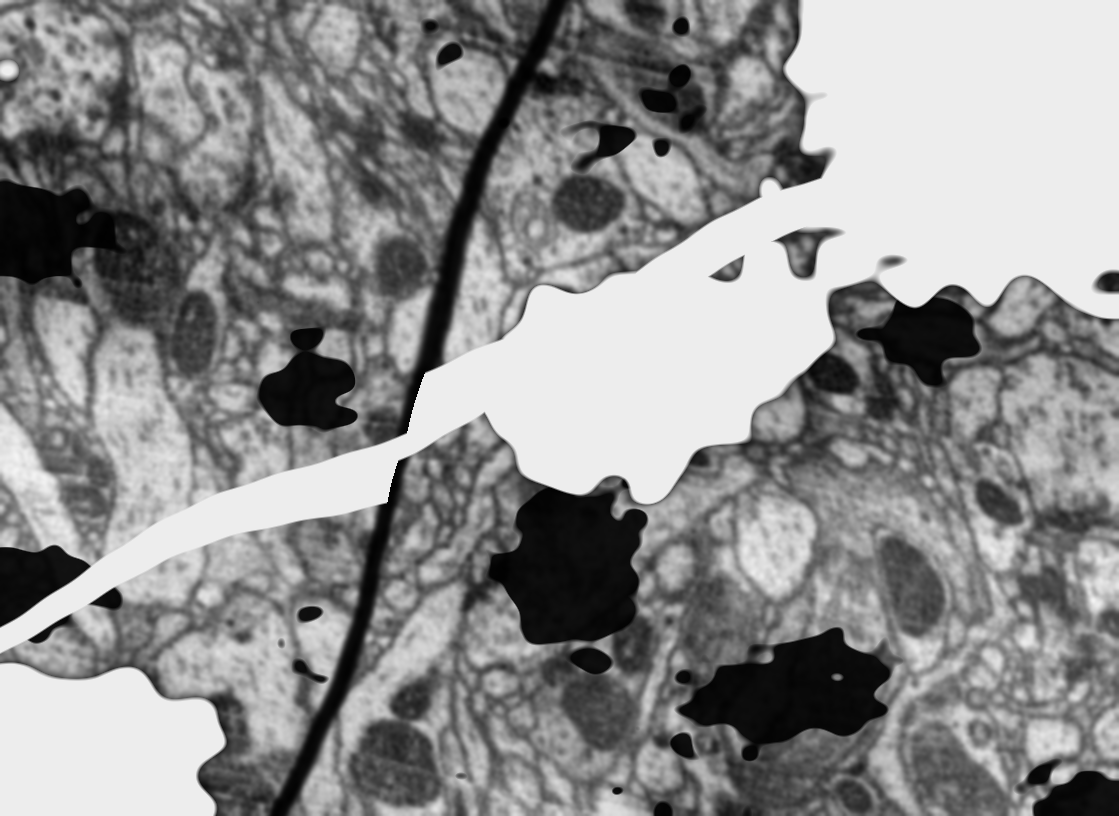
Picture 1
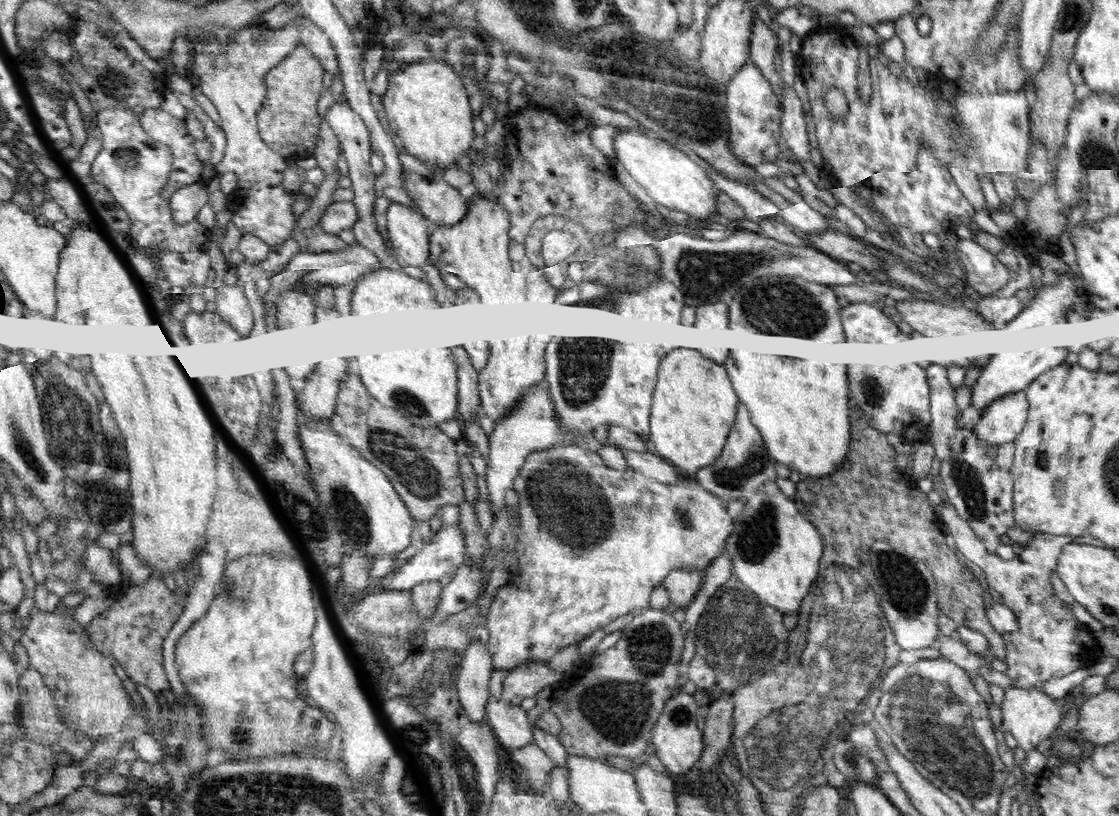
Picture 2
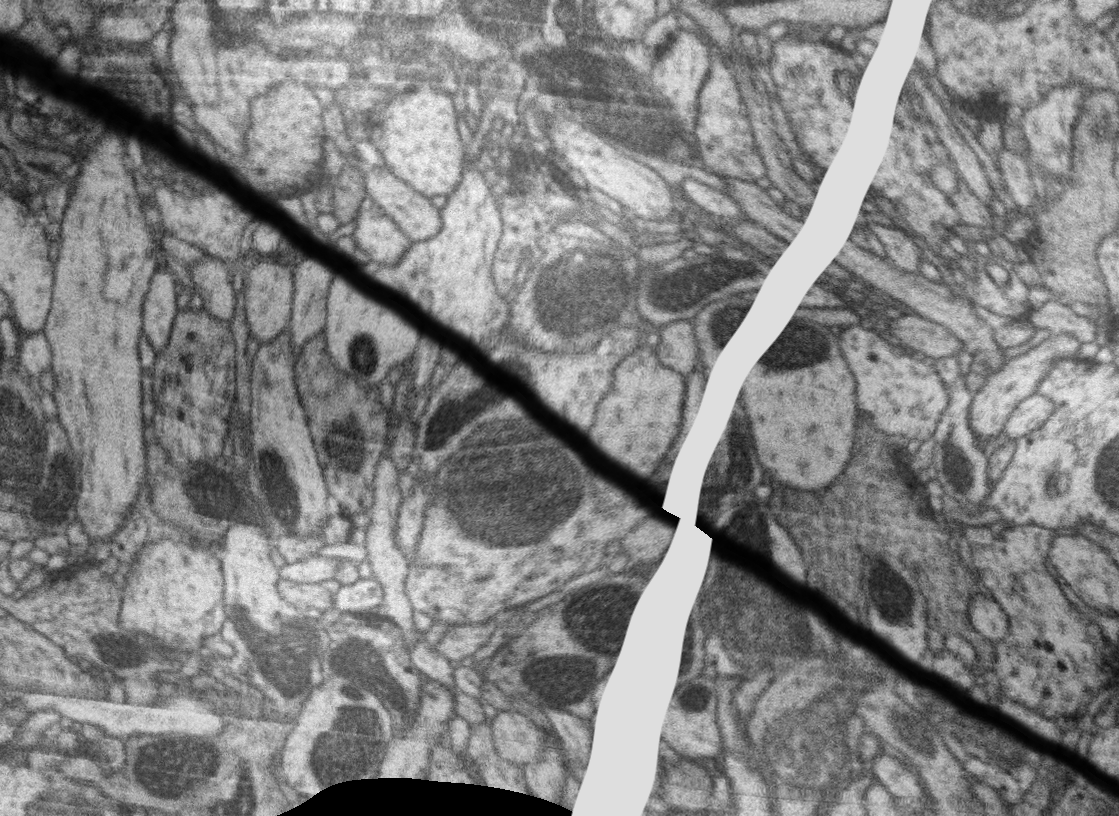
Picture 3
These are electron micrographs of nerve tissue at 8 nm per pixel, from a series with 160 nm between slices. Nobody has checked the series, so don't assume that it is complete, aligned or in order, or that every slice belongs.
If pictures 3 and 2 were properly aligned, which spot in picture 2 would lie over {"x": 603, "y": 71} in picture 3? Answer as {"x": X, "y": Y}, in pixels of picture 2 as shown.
{"x": 630, "y": 48}

